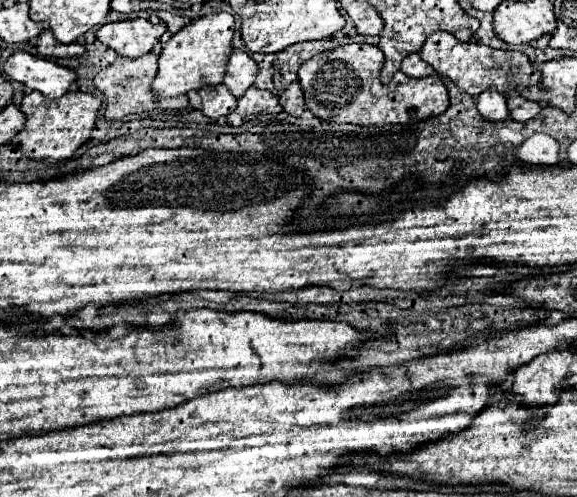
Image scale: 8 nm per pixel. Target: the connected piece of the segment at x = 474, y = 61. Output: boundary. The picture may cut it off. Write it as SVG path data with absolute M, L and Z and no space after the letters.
M437 31L427 37L425 45L421 47L421 59L429 63L439 75L449 77L457 87L467 91L469 95L477 97L489 87L497 87L499 93L511 93L517 87L531 87L539 77L537 69L529 61L529 57L521 51L497 51L487 45L479 43L461 43L453 35L445 31Z

